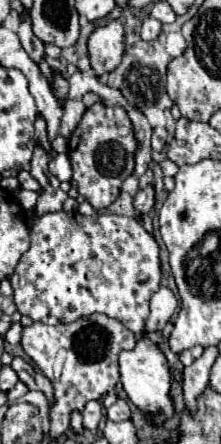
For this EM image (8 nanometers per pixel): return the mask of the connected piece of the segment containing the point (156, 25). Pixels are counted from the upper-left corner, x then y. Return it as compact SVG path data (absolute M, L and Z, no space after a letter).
M147 17L141 25L141 39L143 41L155 41L159 35L161 35L161 23L155 21L153 17Z

